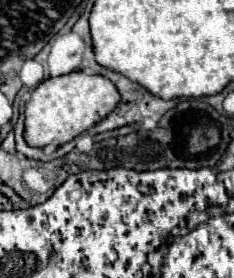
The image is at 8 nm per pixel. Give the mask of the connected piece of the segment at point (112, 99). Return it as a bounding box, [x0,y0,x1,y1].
[24,70,120,148]

